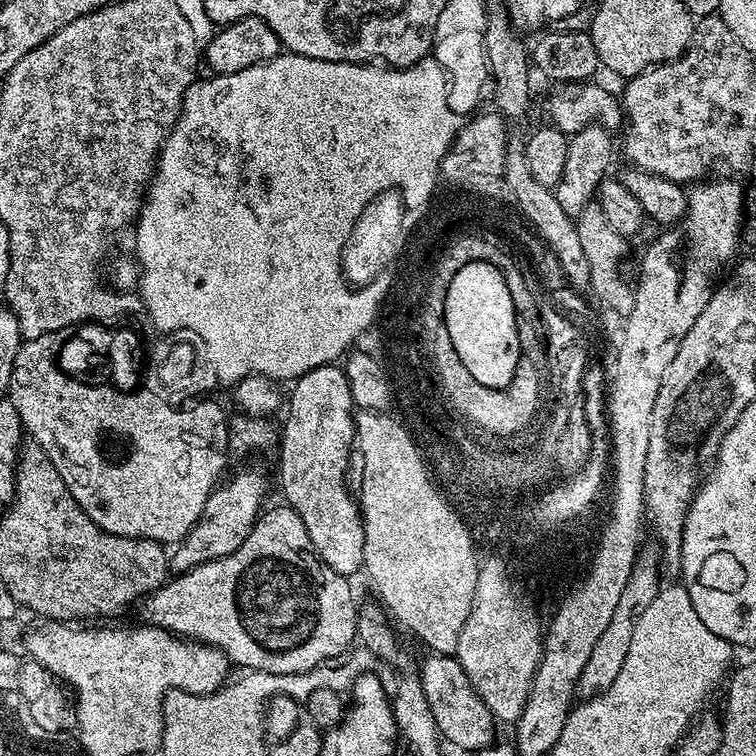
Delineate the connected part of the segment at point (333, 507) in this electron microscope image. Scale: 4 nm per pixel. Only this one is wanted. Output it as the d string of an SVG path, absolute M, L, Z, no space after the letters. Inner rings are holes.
M335 363L331 364L323 364L321 368L315 368L314 370L310 370L308 373L306 373L305 376L300 376L297 378L297 380L294 381L294 383L291 385L292 388L292 396L291 392L290 395L287 397L286 400L286 412L288 408L288 417L284 420L284 428L282 424L282 433L278 442L278 453L280 452L280 488L282 491L284 491L284 496L286 499L287 507L293 508L295 512L297 512L298 515L302 518L304 525L306 526L308 533L311 536L311 542L313 544L313 548L316 551L316 555L320 557L321 560L323 560L324 564L330 566L335 572L339 574L339 576L346 576L349 578L355 577L354 574L357 571L358 573L363 569L364 567L364 517L362 515L362 511L360 509L357 497L354 495L353 489L352 492L350 489L348 489L348 459L352 456L352 448L354 452L354 441L357 439L356 437L356 417L354 415L354 403L352 401L352 390L350 388L350 382L346 378L346 374L344 373L343 367L337 366Z

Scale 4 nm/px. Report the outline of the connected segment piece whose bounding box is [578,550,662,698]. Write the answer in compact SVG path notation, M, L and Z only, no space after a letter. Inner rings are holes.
M644 550L637 555L630 580L626 582L626 590L622 590L622 598L618 601L618 606L614 606L614 618L610 618L610 626L606 626L602 638L598 638L598 643L590 653L586 666L582 666L578 689L581 697L591 698L600 695L605 688L612 685L614 678L618 676L618 670L622 668L622 662L626 660L626 650L630 648L630 638L634 638L634 626L642 610L646 610L646 606L654 602L654 598L662 587L660 568L662 569L662 564L657 553L655 556L654 553Z

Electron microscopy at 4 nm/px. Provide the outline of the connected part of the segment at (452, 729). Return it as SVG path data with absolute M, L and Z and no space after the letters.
M439 654L425 655L424 665L418 668L422 682L422 690L426 690L426 702L430 704L430 714L434 714L436 729L441 737L468 752L479 753L493 743L492 711L484 705L482 698L474 690L474 686L462 670L455 655L441 656Z

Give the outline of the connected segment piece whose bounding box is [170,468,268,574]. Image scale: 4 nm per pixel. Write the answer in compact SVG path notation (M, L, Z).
M246 468L219 486L213 488L210 498L206 498L206 506L198 518L198 522L189 530L186 538L175 545L170 552L170 568L173 573L189 572L199 564L208 560L226 558L226 554L234 554L242 542L250 534L265 507L264 499L268 496L268 478L263 470Z

